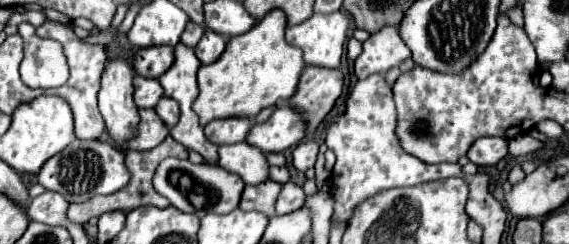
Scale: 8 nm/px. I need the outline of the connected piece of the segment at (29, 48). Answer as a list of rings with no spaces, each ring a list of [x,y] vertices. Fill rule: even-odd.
[[[29,23],[19,25],[19,35],[25,41],[25,59],[19,69],[23,83],[39,89],[63,85],[69,69],[61,45],[51,39],[39,39]]]

